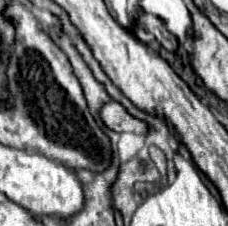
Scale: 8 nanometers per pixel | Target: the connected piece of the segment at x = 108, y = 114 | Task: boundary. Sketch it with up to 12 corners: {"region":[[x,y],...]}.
{"region":[[118,102],[104,104],[100,118],[116,132],[146,136],[148,124]]}

